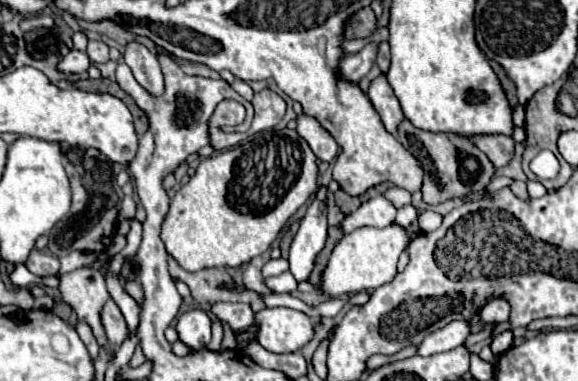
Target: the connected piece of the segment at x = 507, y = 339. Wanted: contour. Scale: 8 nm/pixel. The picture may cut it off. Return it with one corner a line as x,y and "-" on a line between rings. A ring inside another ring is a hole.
508,329
508,331
502,331
502,333
498,333
498,335
494,337
494,341
492,341
492,353
494,353
494,355
500,355
500,353
504,353
510,345
512,345
512,331

